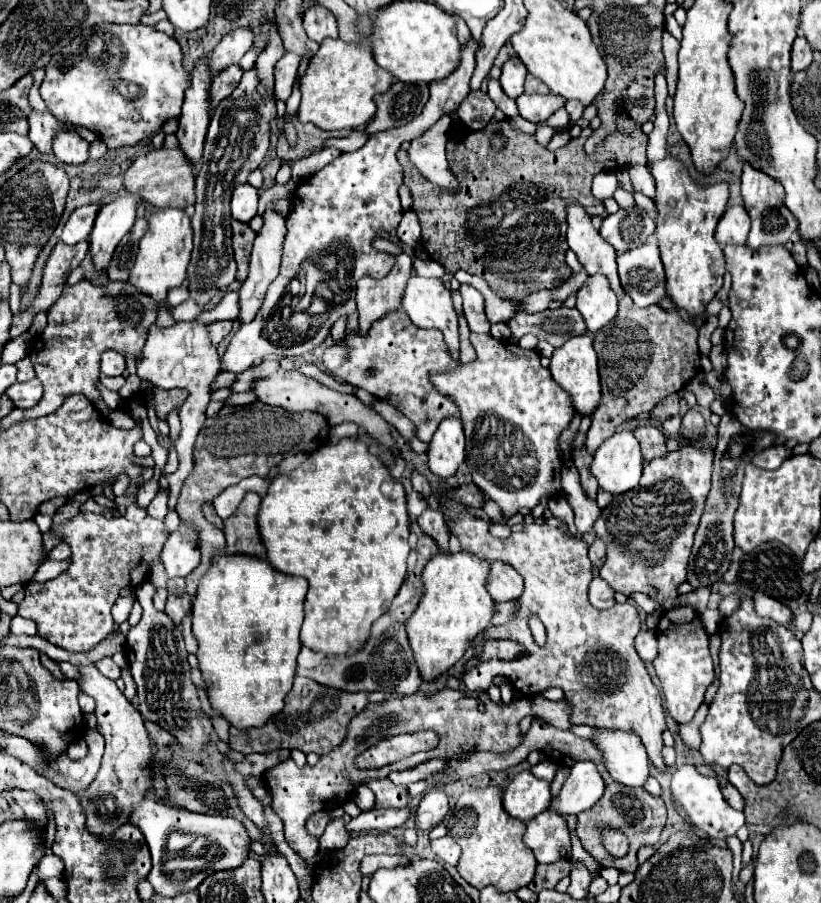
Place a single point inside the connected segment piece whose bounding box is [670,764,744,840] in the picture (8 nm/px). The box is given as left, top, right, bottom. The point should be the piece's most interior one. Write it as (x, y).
(700, 797)

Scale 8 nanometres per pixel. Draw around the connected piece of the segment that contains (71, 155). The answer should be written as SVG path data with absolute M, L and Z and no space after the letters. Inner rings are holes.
M60 130L52 140L52 152L64 164L82 164L88 160L88 142L74 130Z

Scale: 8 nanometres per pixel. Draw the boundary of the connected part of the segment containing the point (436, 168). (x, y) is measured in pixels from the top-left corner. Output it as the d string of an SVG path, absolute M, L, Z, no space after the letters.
M444 116L440 122L430 126L426 134L410 142L408 158L416 166L416 170L432 184L444 188L450 194L458 192L458 180L452 174L448 160L446 160L446 132L452 118Z

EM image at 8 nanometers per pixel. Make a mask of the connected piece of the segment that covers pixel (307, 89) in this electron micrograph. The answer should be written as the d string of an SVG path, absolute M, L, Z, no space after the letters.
M358 14L354 26L356 32L362 32L360 40L344 42L342 38L326 38L320 44L318 54L310 60L306 74L300 78L302 102L298 108L298 118L302 122L312 122L322 130L360 128L376 112L374 96L384 94L392 86L392 76L374 62L370 46L374 14Z

